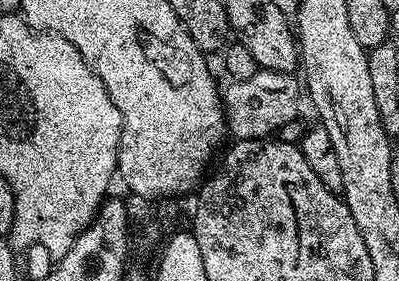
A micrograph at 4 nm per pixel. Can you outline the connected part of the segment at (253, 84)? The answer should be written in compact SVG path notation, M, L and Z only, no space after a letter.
M258 69L247 81L232 81L223 91L225 125L228 134L238 139L268 139L276 136L281 126L298 118L297 83L292 74Z

